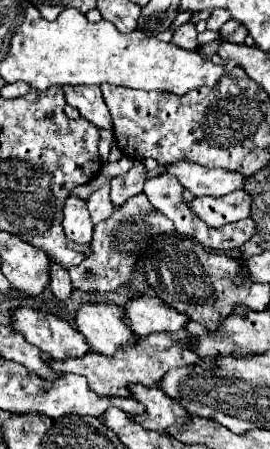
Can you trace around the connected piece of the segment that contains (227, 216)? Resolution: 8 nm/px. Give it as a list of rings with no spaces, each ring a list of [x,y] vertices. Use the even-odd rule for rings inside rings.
[[[233,191],[223,197],[195,197],[187,205],[209,227],[221,227],[233,221],[241,221],[251,213],[249,193],[245,191]]]

